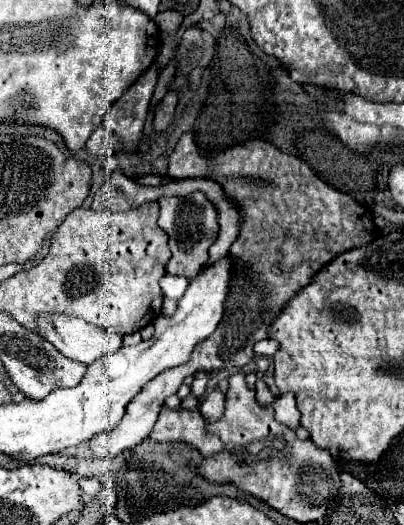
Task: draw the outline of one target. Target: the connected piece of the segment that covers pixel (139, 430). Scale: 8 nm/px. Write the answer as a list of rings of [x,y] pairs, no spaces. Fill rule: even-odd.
[[[249,140],[239,146],[233,146],[219,154],[217,166],[213,170],[213,180],[223,180],[221,186],[225,190],[225,196],[235,204],[237,212],[241,214],[241,232],[237,240],[229,248],[231,256],[231,290],[225,300],[225,314],[219,322],[217,330],[197,344],[193,348],[189,362],[169,368],[161,372],[157,378],[145,384],[145,388],[129,402],[129,408],[123,416],[123,420],[117,424],[117,428],[109,432],[101,432],[95,438],[89,440],[89,450],[95,458],[117,458],[125,450],[133,450],[141,440],[145,440],[157,422],[157,412],[161,410],[167,396],[175,394],[179,386],[183,384],[185,376],[193,376],[197,370],[219,370],[219,368],[239,368],[249,364],[255,358],[253,344],[257,340],[263,340],[269,336],[269,326],[275,322],[275,318],[281,314],[281,310],[287,306],[287,302],[305,288],[311,278],[327,266],[333,258],[339,254],[369,244],[373,234],[377,232],[373,224],[373,214],[361,206],[353,196],[337,192],[329,184],[325,184],[303,160],[297,156],[289,156],[275,148],[269,142],[263,140]]]

